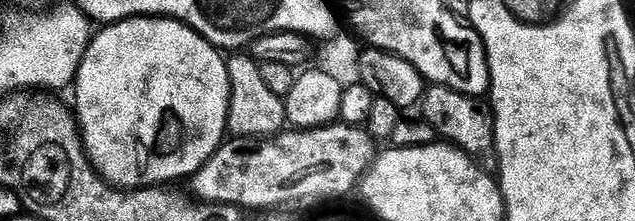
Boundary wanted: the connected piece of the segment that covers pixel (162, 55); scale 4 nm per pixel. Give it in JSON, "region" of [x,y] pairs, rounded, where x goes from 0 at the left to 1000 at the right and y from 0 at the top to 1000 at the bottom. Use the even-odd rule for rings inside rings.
{"region":[[[206,72],[202,90],[186,90],[181,109],[173,109],[159,122],[156,140],[146,158],[143,199],[139,204],[135,244],[129,262],[126,285],[126,312],[120,339],[117,367],[117,403],[120,398],[120,471],[117,466],[117,507],[123,529],[123,557],[126,570],[126,593],[132,620],[132,665],[139,674],[139,710],[145,719],[145,747],[151,760],[153,778],[170,819],[172,833],[183,837],[184,851],[200,851],[203,860],[211,851],[236,851],[241,842],[258,842],[266,824],[277,824],[271,814],[283,814],[291,796],[291,805],[301,805],[313,778],[315,760],[326,724],[335,706],[337,692],[346,674],[348,652],[354,647],[356,602],[359,584],[359,489],[364,480],[364,344],[359,330],[359,271],[350,249],[348,222],[342,217],[339,199],[323,181],[321,167],[313,163],[306,131],[298,127],[293,109],[285,109],[282,90],[272,90],[269,81],[254,81],[249,72]]]}

